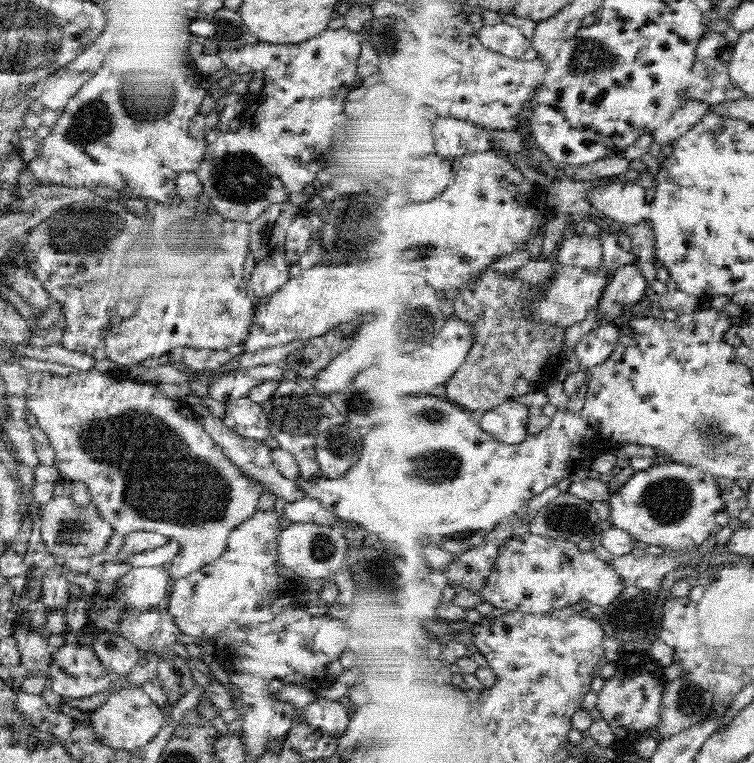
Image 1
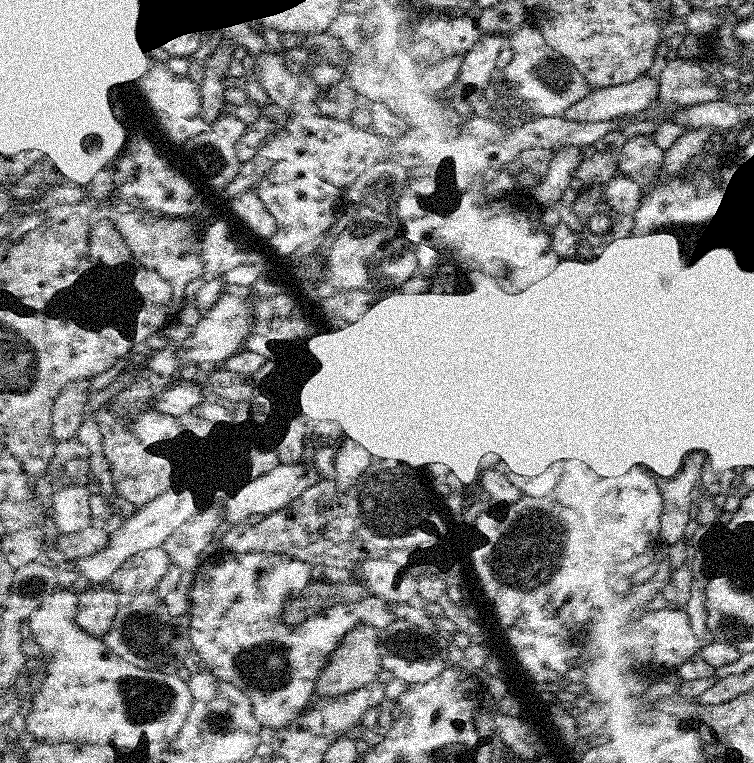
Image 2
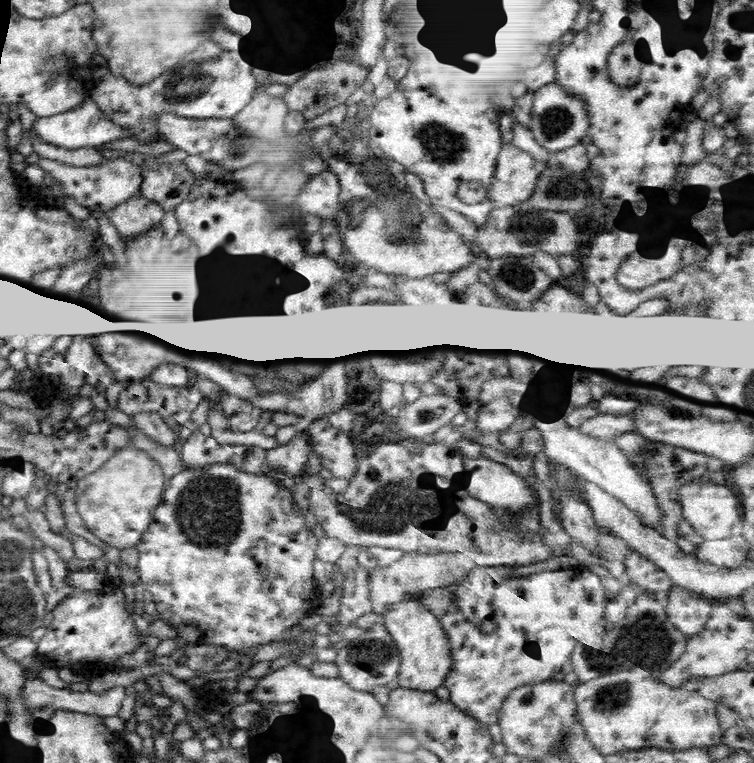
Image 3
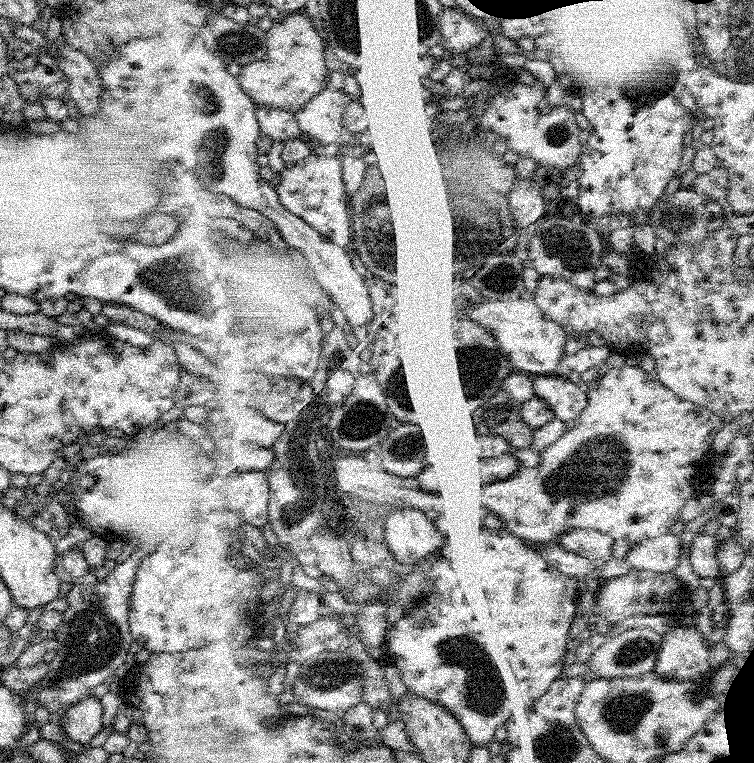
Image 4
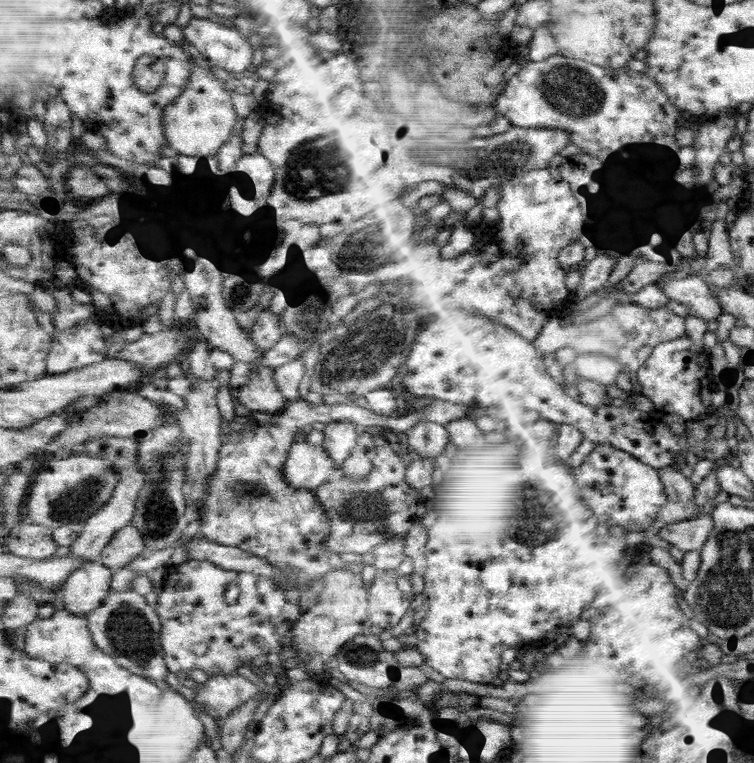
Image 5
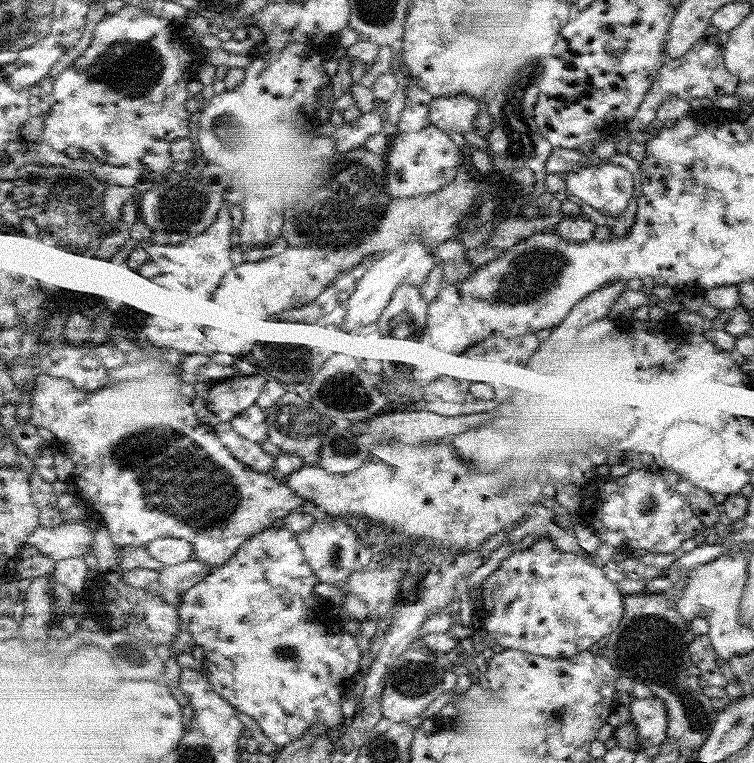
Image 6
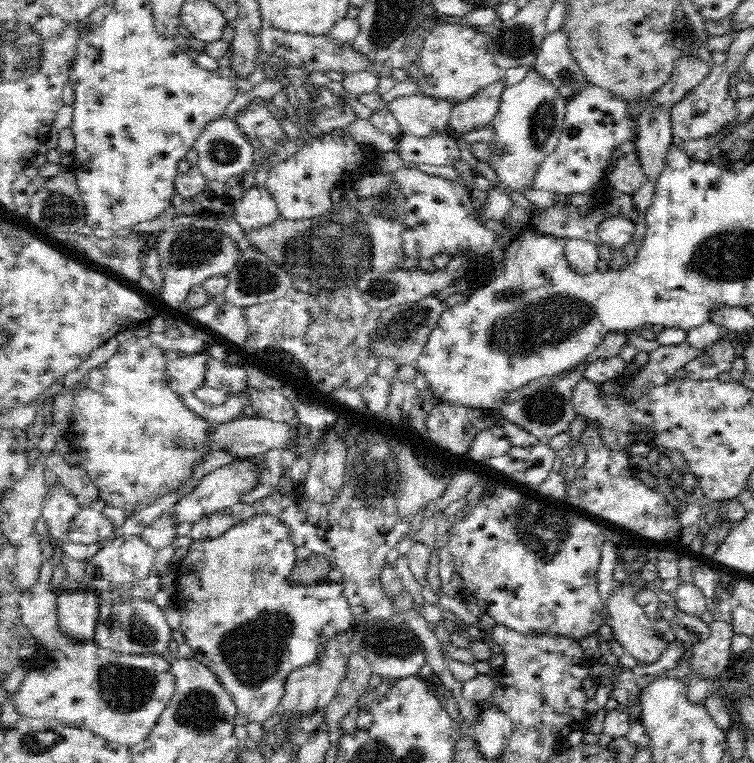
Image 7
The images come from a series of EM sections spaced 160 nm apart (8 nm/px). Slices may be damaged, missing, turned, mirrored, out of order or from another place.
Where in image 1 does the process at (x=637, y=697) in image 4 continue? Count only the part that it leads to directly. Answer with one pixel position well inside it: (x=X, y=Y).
(x=130, y=720)

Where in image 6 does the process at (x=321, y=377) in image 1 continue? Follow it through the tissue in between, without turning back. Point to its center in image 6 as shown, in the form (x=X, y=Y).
(x=410, y=263)

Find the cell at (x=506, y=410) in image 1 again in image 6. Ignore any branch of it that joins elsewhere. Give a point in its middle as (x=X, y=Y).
(x=491, y=445)

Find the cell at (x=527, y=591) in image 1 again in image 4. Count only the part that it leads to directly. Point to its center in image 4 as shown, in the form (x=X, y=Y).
(x=196, y=586)

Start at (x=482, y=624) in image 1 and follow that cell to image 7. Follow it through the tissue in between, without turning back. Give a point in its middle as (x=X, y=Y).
(x=541, y=685)

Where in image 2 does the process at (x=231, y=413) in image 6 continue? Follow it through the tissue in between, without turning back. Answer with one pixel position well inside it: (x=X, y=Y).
(x=183, y=397)

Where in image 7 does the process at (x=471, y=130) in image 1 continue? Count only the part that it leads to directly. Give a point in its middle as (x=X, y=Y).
(x=480, y=111)

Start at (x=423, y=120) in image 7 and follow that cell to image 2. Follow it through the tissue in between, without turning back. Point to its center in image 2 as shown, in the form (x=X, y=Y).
(x=435, y=81)

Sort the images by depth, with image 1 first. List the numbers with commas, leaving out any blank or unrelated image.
1, 6, 4, 7, 2, 3, 5

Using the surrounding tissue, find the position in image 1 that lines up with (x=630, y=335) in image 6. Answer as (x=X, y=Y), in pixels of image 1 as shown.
(x=643, y=344)

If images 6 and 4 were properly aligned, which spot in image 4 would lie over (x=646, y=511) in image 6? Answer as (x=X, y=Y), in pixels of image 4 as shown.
(x=94, y=493)

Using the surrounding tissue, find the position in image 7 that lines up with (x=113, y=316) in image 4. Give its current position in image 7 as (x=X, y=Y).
(x=623, y=346)

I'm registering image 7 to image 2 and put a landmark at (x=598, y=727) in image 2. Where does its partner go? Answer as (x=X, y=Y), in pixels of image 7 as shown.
(x=614, y=685)

